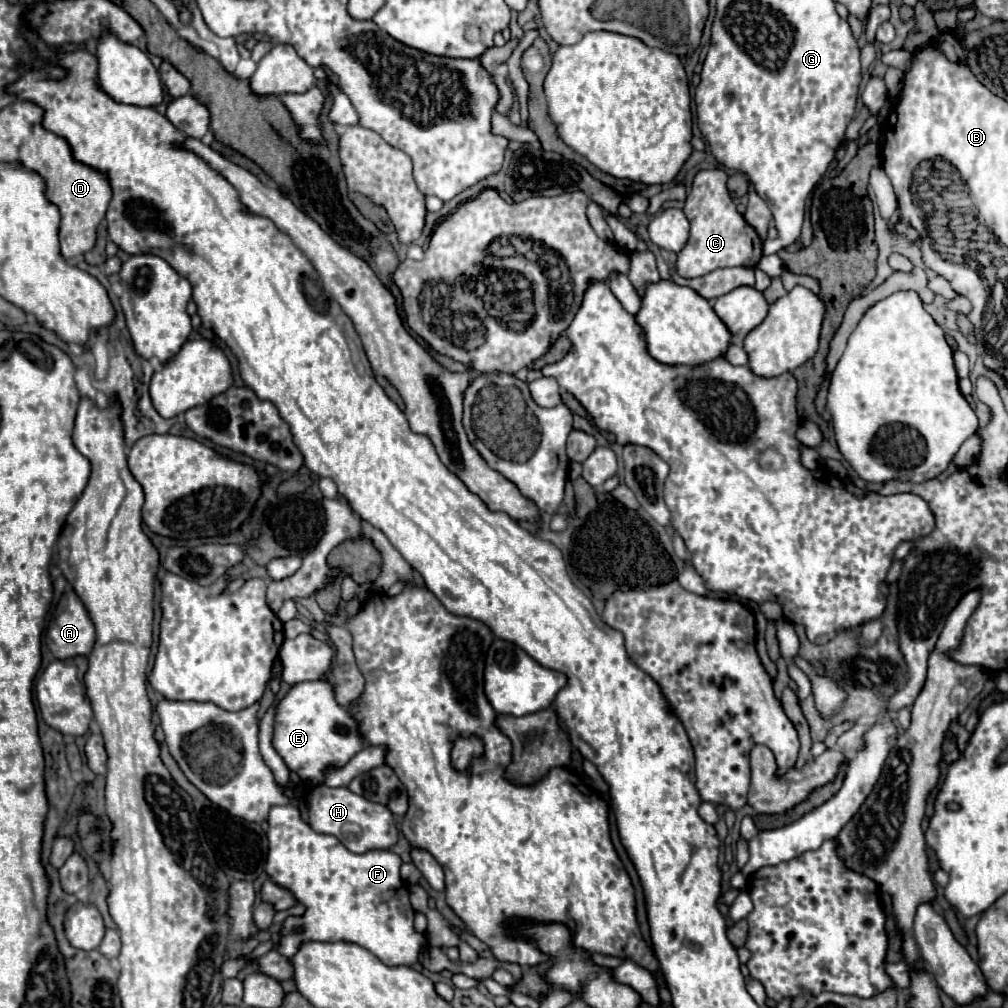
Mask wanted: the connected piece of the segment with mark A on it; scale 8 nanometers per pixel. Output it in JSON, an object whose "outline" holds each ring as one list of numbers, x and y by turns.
{"outline":[[73,589,59,599,49,621,45,643,57,659,89,655,95,645,95,627]]}

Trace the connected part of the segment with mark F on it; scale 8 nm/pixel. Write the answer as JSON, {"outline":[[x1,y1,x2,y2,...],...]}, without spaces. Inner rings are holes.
{"outline":[[275,705,267,709,265,717,261,719,261,727,259,727,259,749,261,749,261,757,265,761,265,765,273,771,277,785,283,789,283,793,287,795,289,803,283,807,273,807,269,811,269,831,267,831,267,839,269,839,269,859,267,859,267,873,275,883,281,883,283,887,289,887,289,891,293,891,297,895,297,901,303,903,307,907,303,917,289,917,283,925,283,937,281,937,281,945,279,945,279,953,285,957,295,955,297,947,303,941,351,941,357,943,361,947,365,947,367,951,371,951,375,957,379,957,383,963,389,965,413,965,419,959,419,951,425,943,425,935,417,933,413,929,413,907,409,903,409,893,407,887,403,885,401,877,399,877,399,867,401,867,401,859,399,855,391,853,391,851,367,851,367,853,351,853,349,849,345,849,341,845,341,841,333,835,321,835,317,831,313,831,303,819,301,819,301,811,299,811,299,801,293,793,293,789,289,787,289,769,283,763,283,759,279,757,279,753,273,749,271,745,271,737,273,737,273,711],[293,927,303,927,303,933,293,933]]}

